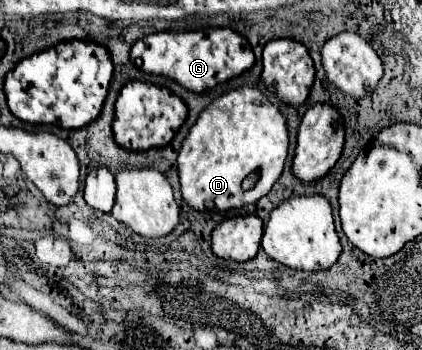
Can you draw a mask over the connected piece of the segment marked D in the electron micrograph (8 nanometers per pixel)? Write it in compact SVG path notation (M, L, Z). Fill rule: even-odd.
M241 86L235 90L229 90L223 96L215 98L199 114L197 122L191 126L187 138L183 140L183 146L177 156L183 200L195 210L231 210L231 208L241 208L245 204L253 204L261 196L265 196L273 188L277 178L281 176L285 160L287 160L287 148L289 148L287 120L279 112L279 108L275 104L271 104L269 98L257 88ZM253 170L261 170L259 182L255 184L255 188L243 190L241 182Z

